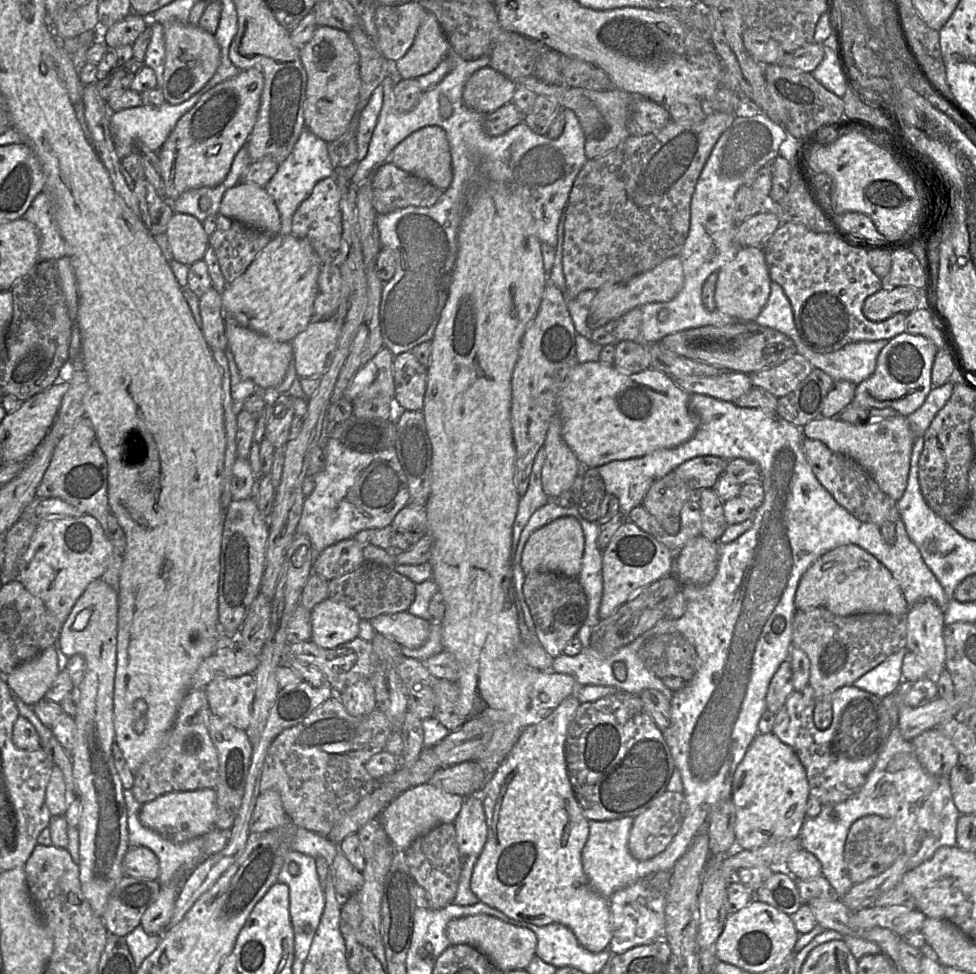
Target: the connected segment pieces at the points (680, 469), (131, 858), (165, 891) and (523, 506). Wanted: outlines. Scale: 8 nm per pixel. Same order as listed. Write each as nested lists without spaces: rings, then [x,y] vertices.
[[[699,456],[679,465],[673,471],[696,492],[713,488],[724,474],[727,460],[715,456]]]
[[[130,846],[123,858],[125,875],[158,880],[159,860],[155,853],[144,846]]]
[[[181,883],[161,886],[156,901],[146,909],[141,918],[141,925],[147,934],[162,934],[168,928],[180,889]]]
[[[542,446],[538,450],[538,452],[536,454],[536,457],[534,459],[532,471],[531,471],[531,474],[530,474],[528,489],[527,489],[526,493],[522,497],[520,497],[517,515],[516,515],[516,518],[515,518],[515,521],[514,521],[514,524],[513,524],[512,546],[511,546],[512,571],[513,571],[513,557],[514,557],[514,554],[516,552],[516,549],[517,549],[517,545],[518,545],[518,542],[519,542],[519,539],[520,539],[520,535],[521,535],[525,525],[527,524],[527,522],[529,521],[531,516],[534,514],[534,512],[536,512],[538,509],[545,506],[551,500],[547,496],[547,494],[544,492],[543,486],[542,486],[541,478],[542,478],[542,467],[543,467],[544,461],[545,461],[545,449]]]

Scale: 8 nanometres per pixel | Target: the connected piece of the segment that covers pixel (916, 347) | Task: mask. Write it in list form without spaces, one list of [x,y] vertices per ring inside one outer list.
[[[903,332],[890,339],[880,351],[874,372],[856,386],[850,406],[892,408],[898,415],[908,417],[925,401],[932,389],[931,373],[938,349],[922,335]]]

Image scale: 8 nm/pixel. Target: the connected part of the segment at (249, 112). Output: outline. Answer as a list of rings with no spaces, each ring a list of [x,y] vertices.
[[[258,68],[240,70],[235,77],[205,92],[179,119],[158,151],[168,202],[173,202],[187,190],[215,187],[224,181],[234,157],[247,142],[256,122],[263,85],[263,74]]]

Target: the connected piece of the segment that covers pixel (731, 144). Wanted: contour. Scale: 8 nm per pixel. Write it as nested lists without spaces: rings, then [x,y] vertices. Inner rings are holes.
[[[759,113],[752,116],[736,116],[731,126],[719,137],[697,180],[690,203],[688,236],[677,255],[681,260],[684,272],[683,287],[677,296],[668,302],[648,303],[639,307],[642,312],[641,336],[643,343],[659,342],[665,336],[687,329],[704,326],[722,327],[738,322],[737,319],[717,310],[708,311],[702,302],[702,288],[709,275],[718,272],[720,268],[729,263],[740,249],[735,242],[738,223],[734,219],[734,201],[737,190],[743,185],[749,185],[758,171],[769,165],[779,155],[780,145],[787,135],[783,126],[773,122],[765,114]],[[663,309],[669,311],[669,317],[665,322],[658,319],[658,315]]]

